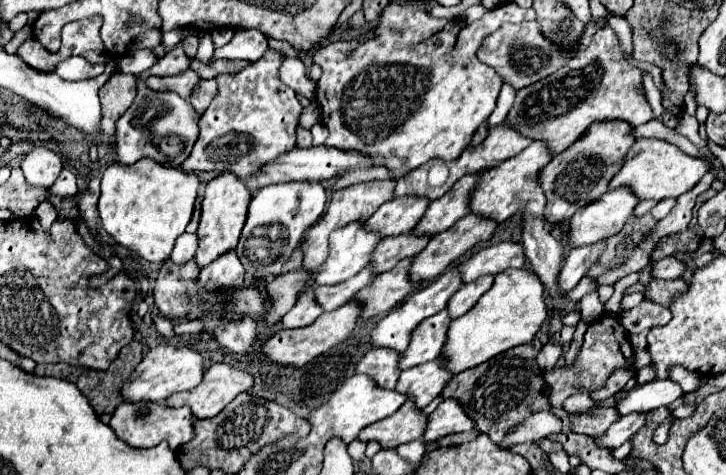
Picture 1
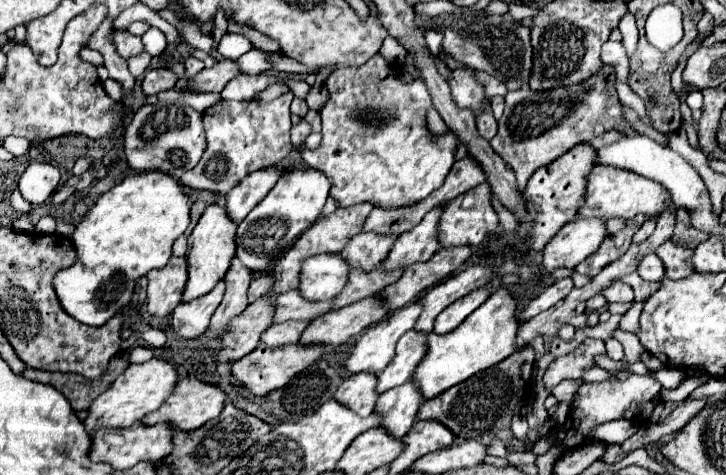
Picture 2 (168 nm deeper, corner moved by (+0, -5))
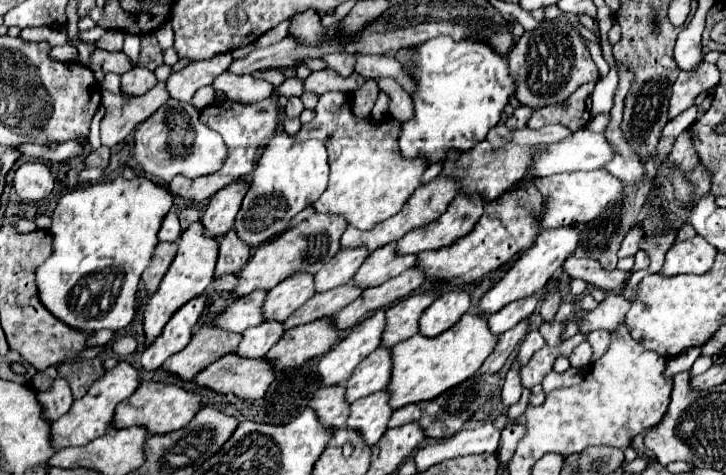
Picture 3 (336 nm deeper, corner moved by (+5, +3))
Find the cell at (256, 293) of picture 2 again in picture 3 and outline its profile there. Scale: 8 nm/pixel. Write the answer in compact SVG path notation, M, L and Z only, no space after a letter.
M223 276L223 280L215 280L213 282L213 288L217 292L233 292L237 288L237 284L239 284L237 280L239 280L237 276Z

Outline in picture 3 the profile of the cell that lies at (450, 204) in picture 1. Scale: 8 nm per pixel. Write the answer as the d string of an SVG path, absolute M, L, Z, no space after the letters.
M391 242L383 248L373 250L371 256L359 268L359 272L353 276L355 284L359 284L363 288L379 286L385 280L389 280L417 264L417 254L399 254L395 250L395 246L397 246L397 242Z

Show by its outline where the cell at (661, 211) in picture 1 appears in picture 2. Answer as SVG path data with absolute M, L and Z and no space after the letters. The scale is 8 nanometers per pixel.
M646 220L646 222L640 226L640 230L634 234L632 244L640 244L640 242L644 242L644 240L654 232L654 228L656 228L656 224L654 224L652 220Z

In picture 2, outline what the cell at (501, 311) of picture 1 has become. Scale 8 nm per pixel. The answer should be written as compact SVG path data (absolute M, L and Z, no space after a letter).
M500 286L456 330L442 334L442 336L434 334L434 332L428 334L428 352L424 354L424 360L420 360L420 364L414 368L414 376L412 376L412 380L420 388L420 394L424 396L424 400L430 400L430 398L442 394L450 386L460 384L466 378L474 376L476 372L486 370L486 368L498 364L500 360L508 358L514 350L516 330L520 326L514 318L516 310L518 310L516 300L510 296L510 292L504 286Z

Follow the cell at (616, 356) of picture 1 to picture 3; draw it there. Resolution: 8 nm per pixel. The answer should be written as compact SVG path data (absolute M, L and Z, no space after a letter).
M577 332L575 336L567 338L561 346L543 346L527 366L521 368L521 380L523 380L523 386L525 388L533 388L535 384L541 384L543 378L553 370L553 362L559 358L559 356L569 356L573 352L573 348L577 344L581 344L583 340L587 340L587 334L581 334Z

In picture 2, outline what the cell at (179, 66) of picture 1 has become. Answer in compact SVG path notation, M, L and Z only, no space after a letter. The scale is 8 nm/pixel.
M168 68L146 70L144 78L142 78L142 94L144 96L154 96L158 92L172 90L176 80L178 80L178 76L172 70L168 70Z

